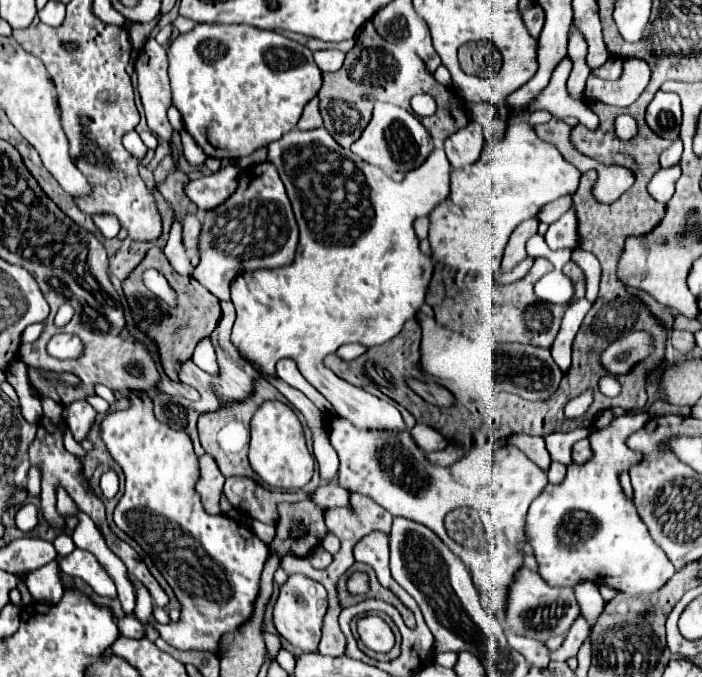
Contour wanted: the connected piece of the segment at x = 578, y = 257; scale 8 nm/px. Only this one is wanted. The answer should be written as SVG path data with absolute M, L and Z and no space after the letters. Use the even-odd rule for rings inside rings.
M575 249L571 259L583 269L585 277L587 277L587 299L593 303L597 299L599 293L599 277L601 277L601 265L599 259L583 249Z

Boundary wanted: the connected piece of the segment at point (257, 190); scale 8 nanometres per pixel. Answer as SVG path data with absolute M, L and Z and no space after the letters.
M265 161L247 169L241 175L237 191L223 205L205 213L199 251L201 263L193 271L193 277L201 281L215 297L225 297L231 281L243 271L291 265L297 243L299 229L285 187L275 167Z

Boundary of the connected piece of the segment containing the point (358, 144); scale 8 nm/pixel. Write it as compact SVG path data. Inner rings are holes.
M375 103L373 119L365 127L363 135L351 145L351 151L357 153L363 161L381 167L387 173L407 173L411 169L417 169L429 157L431 149L435 149L435 143L423 123L411 111L391 103Z

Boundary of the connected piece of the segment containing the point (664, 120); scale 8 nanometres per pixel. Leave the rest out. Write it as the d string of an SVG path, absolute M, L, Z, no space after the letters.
M657 91L655 99L647 107L647 125L663 139L675 141L679 137L679 121L681 121L681 103L677 93Z

